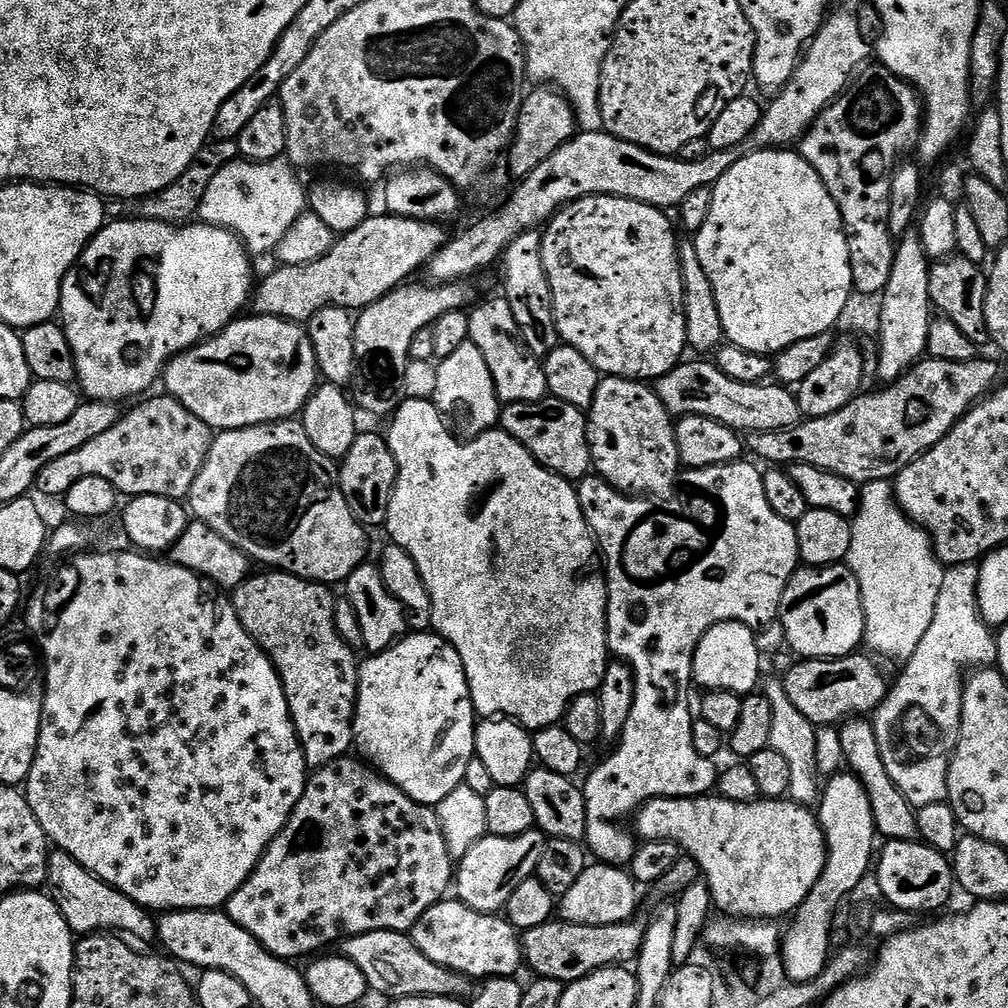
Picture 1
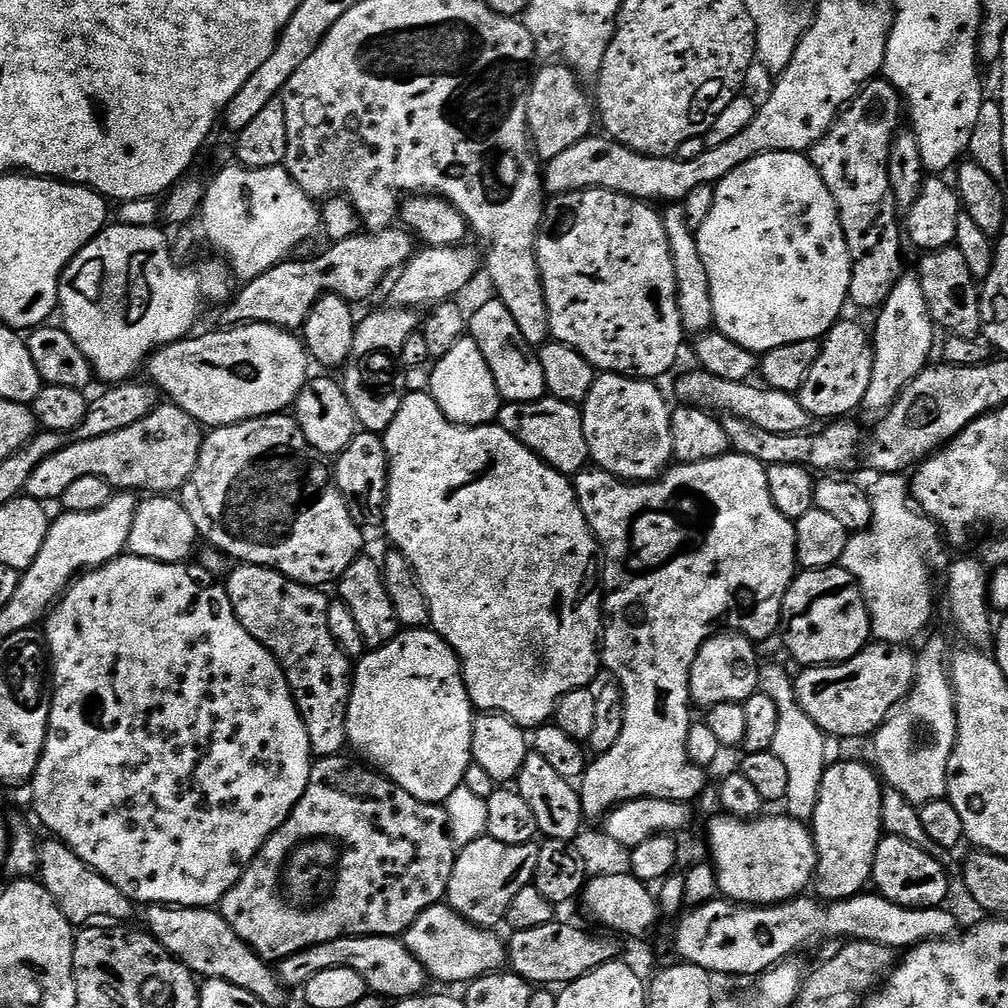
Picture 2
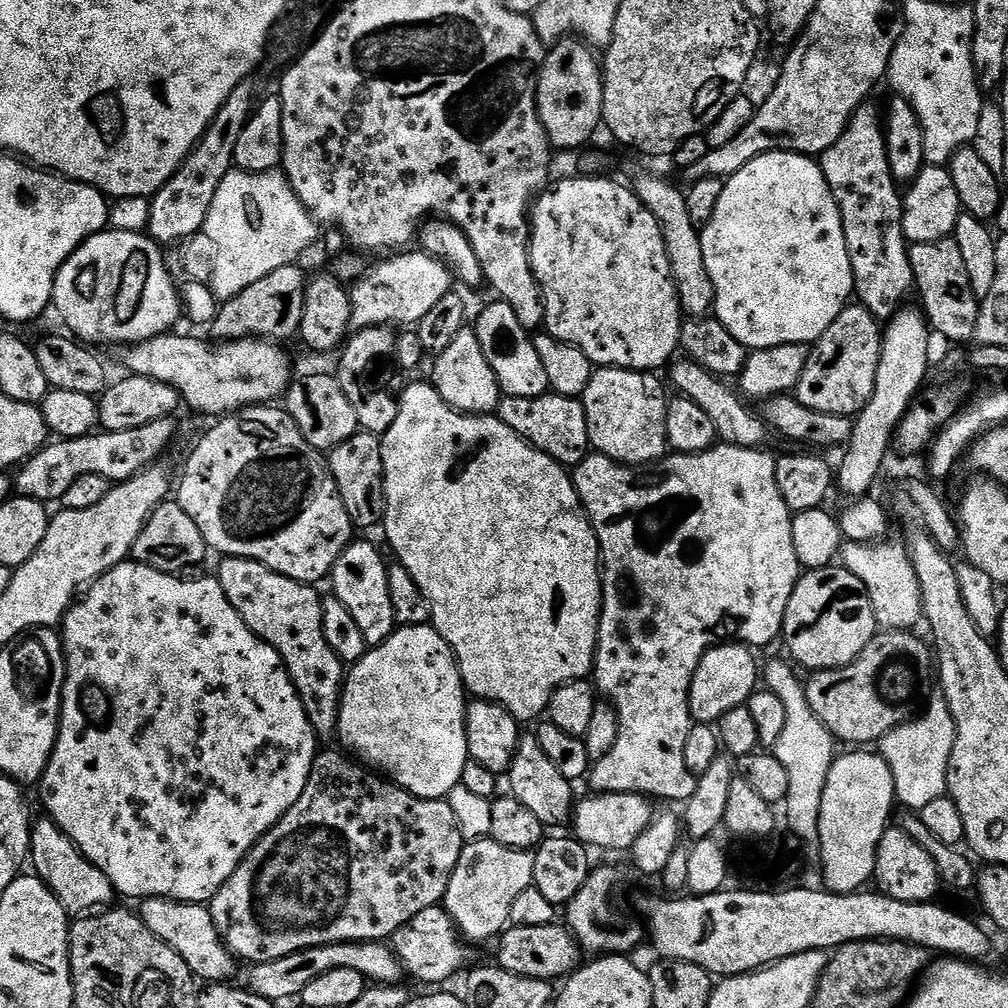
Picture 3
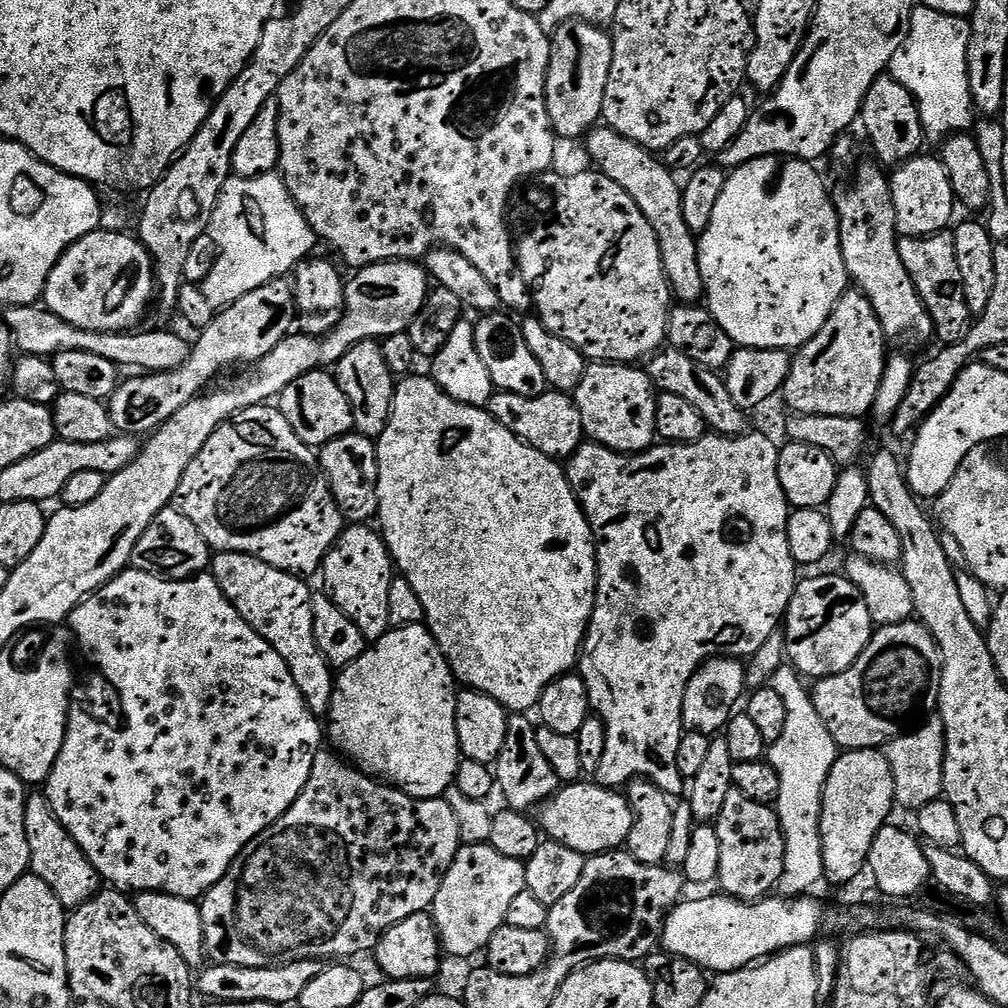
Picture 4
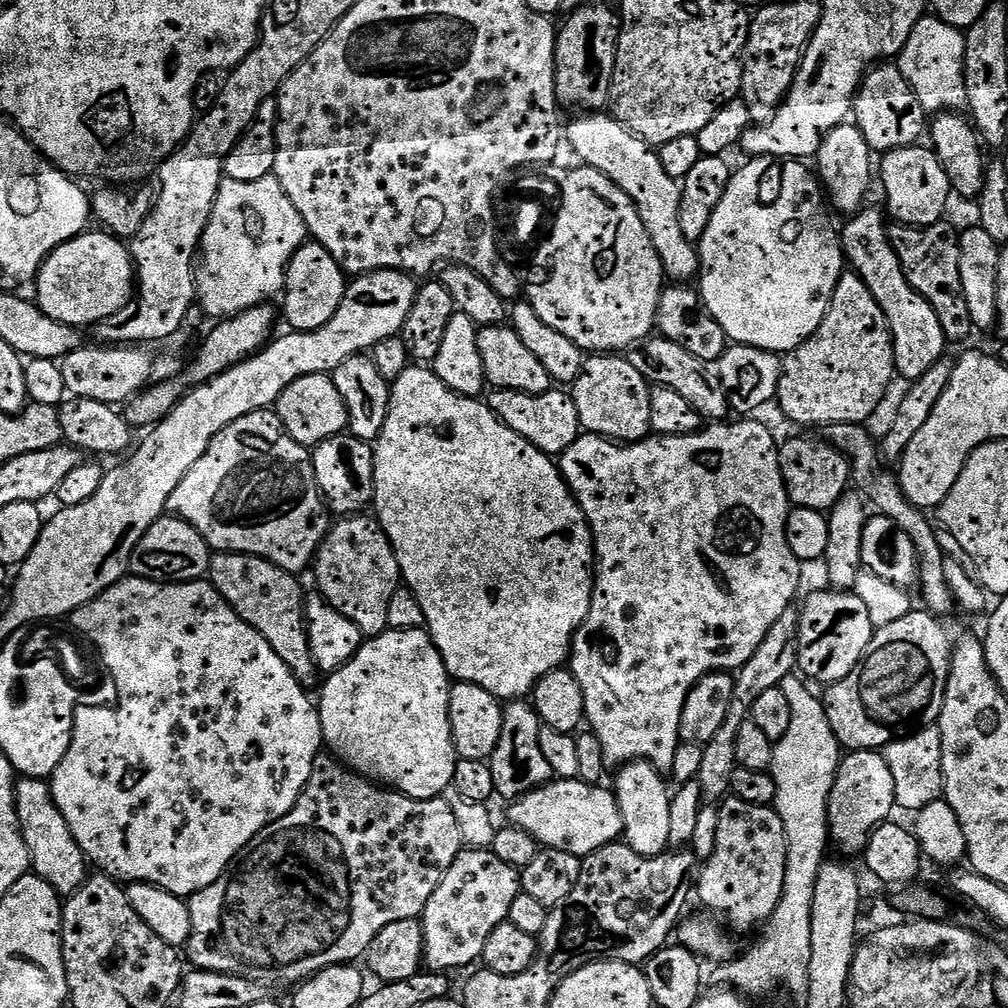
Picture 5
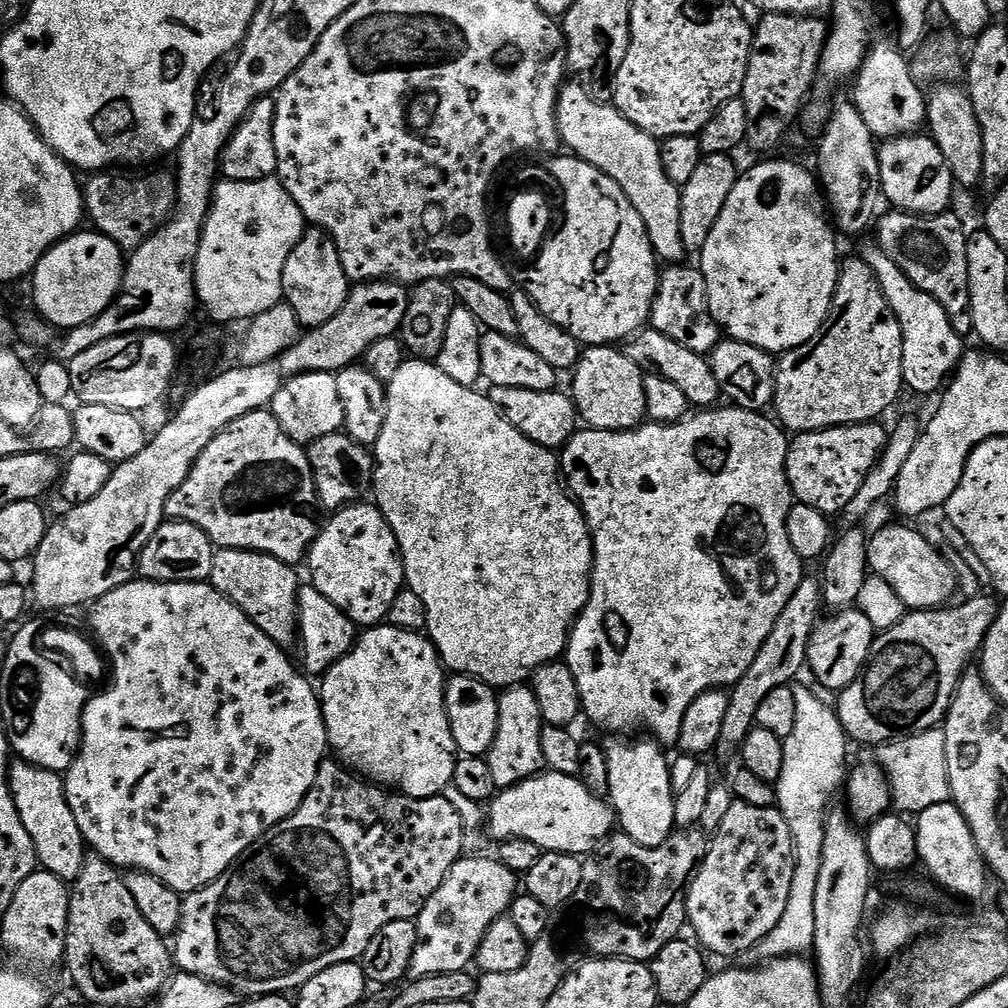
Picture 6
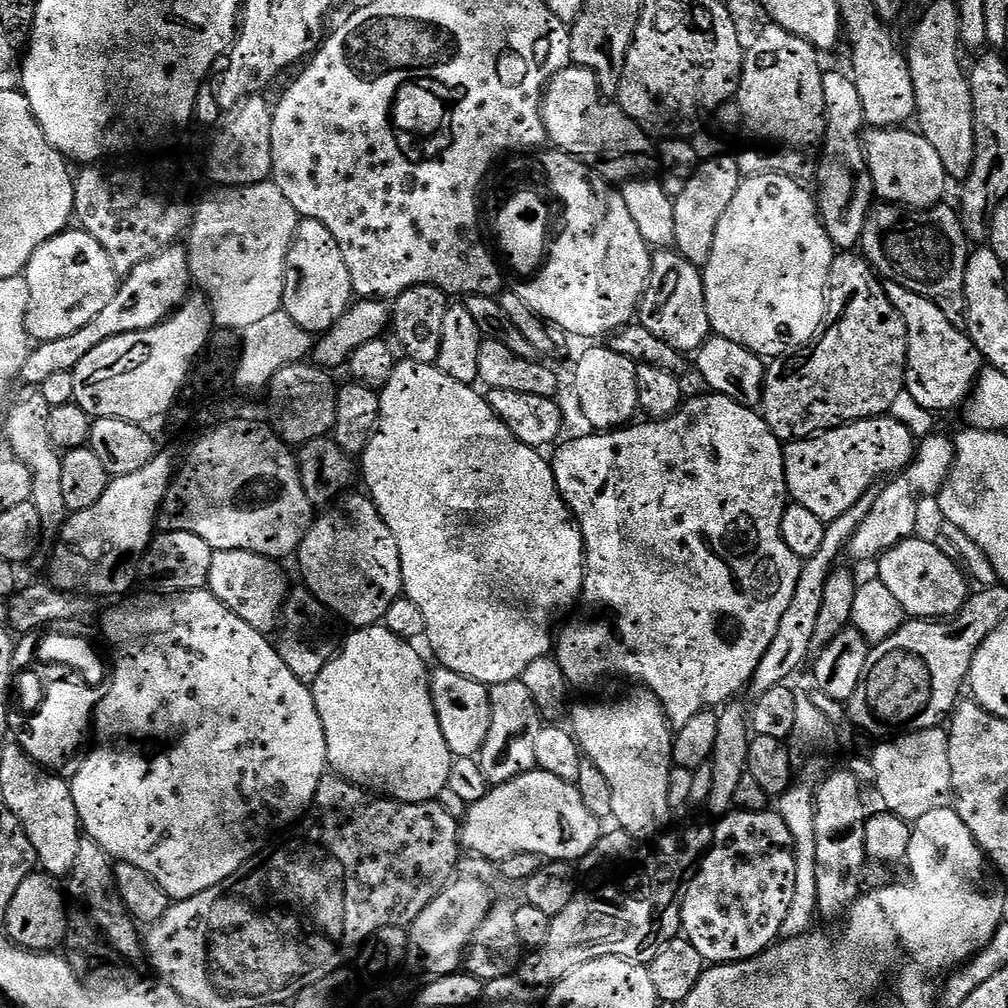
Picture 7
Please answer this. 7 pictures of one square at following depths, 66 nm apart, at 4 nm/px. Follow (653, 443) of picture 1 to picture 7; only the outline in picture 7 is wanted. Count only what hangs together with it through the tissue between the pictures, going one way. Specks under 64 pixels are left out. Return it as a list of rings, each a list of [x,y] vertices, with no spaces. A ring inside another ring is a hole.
[[[607,346],[586,349],[576,364],[576,400],[585,422],[593,424],[593,429],[625,427],[635,417],[632,415],[637,415],[640,406],[635,362],[628,356],[614,354]]]

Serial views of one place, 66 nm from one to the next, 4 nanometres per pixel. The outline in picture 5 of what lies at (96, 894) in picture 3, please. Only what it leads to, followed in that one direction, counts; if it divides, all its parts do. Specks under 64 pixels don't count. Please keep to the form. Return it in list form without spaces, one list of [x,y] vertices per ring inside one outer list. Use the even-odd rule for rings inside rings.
[[[17,779],[16,809],[22,838],[26,838],[32,859],[31,871],[50,882],[52,889],[61,898],[74,895],[84,884],[90,868],[84,851],[78,846],[74,834],[70,834],[70,826],[66,826],[66,818],[62,818],[62,810],[58,810],[54,802],[51,783],[48,780]]]

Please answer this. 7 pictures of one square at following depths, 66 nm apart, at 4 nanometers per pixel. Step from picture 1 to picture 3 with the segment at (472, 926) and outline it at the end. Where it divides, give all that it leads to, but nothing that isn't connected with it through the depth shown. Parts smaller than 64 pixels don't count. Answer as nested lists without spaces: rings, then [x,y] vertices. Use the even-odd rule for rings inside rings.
[[[437,906],[430,910],[422,910],[422,914],[414,914],[406,926],[402,926],[390,937],[390,947],[400,959],[400,967],[408,972],[416,980],[424,984],[436,984],[432,986],[444,986],[455,972],[465,971],[464,963],[468,960],[468,952],[465,941],[456,924],[444,911]]]

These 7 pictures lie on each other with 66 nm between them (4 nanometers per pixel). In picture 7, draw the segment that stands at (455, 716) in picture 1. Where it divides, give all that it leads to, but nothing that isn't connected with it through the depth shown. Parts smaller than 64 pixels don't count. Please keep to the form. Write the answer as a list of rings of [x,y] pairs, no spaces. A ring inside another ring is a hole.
[[[383,626],[370,628],[357,628],[349,631],[343,637],[338,651],[326,666],[322,666],[322,674],[318,674],[316,681],[310,686],[312,697],[318,706],[318,718],[322,718],[322,730],[326,734],[326,750],[328,751],[328,768],[343,780],[350,781],[373,794],[383,794],[385,797],[401,800],[407,804],[421,804],[427,800],[439,801],[443,797],[450,778],[450,766],[454,759],[450,746],[446,746],[446,738],[442,738],[442,726],[438,726],[438,714],[434,710],[432,701],[432,681],[430,679],[430,667],[420,657],[415,643],[398,638],[398,634],[390,634]]]

